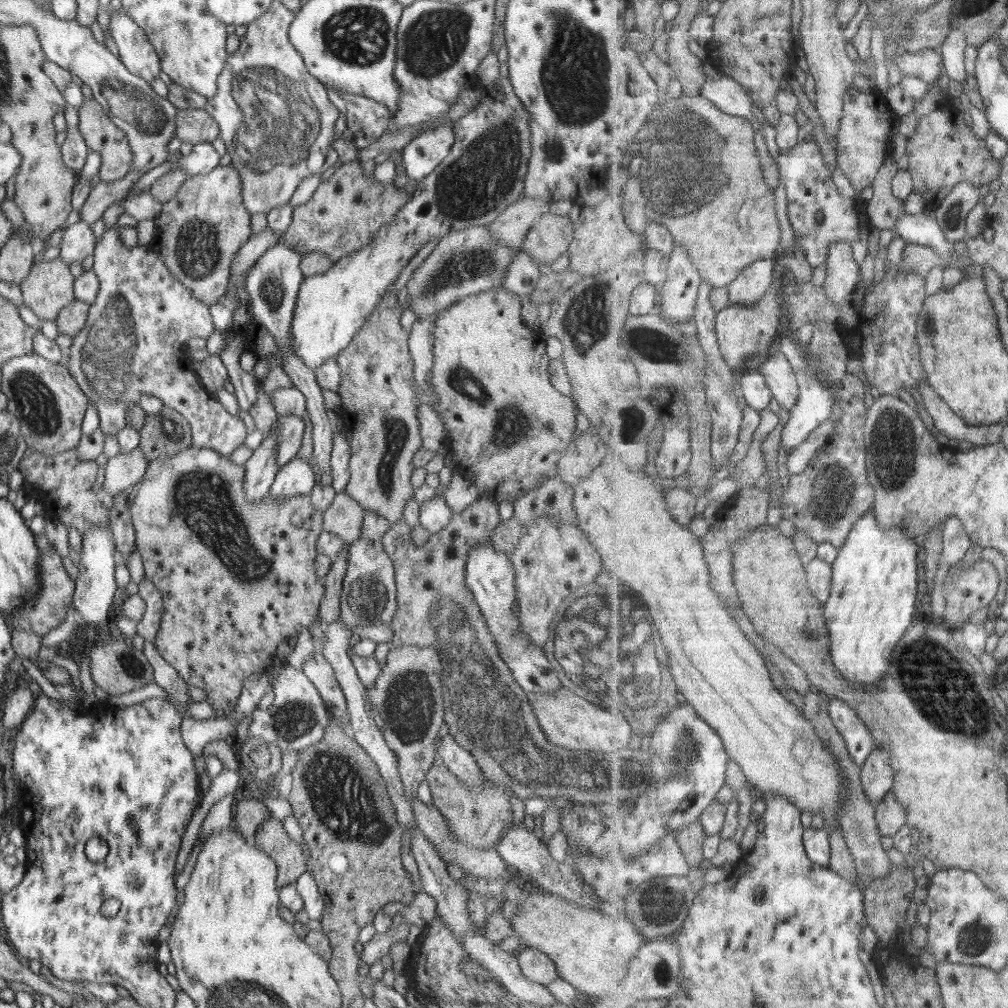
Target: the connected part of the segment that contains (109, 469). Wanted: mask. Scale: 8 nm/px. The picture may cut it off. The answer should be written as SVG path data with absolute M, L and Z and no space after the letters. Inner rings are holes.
M137 447L128 453L119 453L109 458L105 467L103 494L112 498L131 490L142 478L148 469L149 461L142 450Z

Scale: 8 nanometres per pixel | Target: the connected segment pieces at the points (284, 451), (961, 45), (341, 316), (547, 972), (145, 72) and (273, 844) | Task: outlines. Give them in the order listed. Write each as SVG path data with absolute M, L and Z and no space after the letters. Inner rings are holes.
M296 415L281 417L280 427L275 430L275 435L278 439L276 466L280 470L282 466L286 466L292 458L296 457L302 446L302 436L304 436L302 417Z
M954 30L947 42L940 48L947 66L947 74L950 78L964 83L968 80L970 72L966 66L966 50L968 50L968 33Z
M506 75L499 76L494 83L485 88L484 101L486 108L492 110L488 112L474 110L472 122L470 122L470 114L453 122L451 126L454 128L455 139L449 148L449 154L428 176L417 181L417 188L408 202L396 213L391 223L380 228L371 240L372 244L337 260L326 271L326 278L324 274L310 275L310 296L308 296L308 276L303 277L293 312L291 337L295 355L298 355L312 370L316 370L328 359L336 357L350 344L354 335L364 326L377 304L389 291L391 284L398 279L402 269L428 241L442 238L450 231L458 231L461 228L488 225L494 222L506 207L522 198L525 176L532 156L530 135L532 116L516 96L511 80Z
M527 947L517 960L521 973L527 978L532 978L536 983L547 986L550 980L554 981L558 978L554 961L536 948Z
M121 9L116 14L105 14L104 21L107 31L111 33L110 38L116 43L119 58L124 66L146 82L150 83L158 78L161 71L160 59L144 31L134 20L126 16Z
M273 814L258 827L254 846L274 859L278 888L296 883L298 877L308 870L308 860L302 855L300 843L285 832L282 821Z

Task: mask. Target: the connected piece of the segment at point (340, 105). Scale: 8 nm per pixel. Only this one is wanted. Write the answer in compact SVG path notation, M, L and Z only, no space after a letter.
M328 89L327 93L330 102L338 108L338 112L346 115L347 128L352 130L354 136L358 136L354 140L354 142L358 142L358 146L364 148L358 131L364 132L364 140L368 140L368 142L377 141L384 132L387 132L388 122L393 118L390 110L384 104L378 104L362 95L356 96L334 89Z

